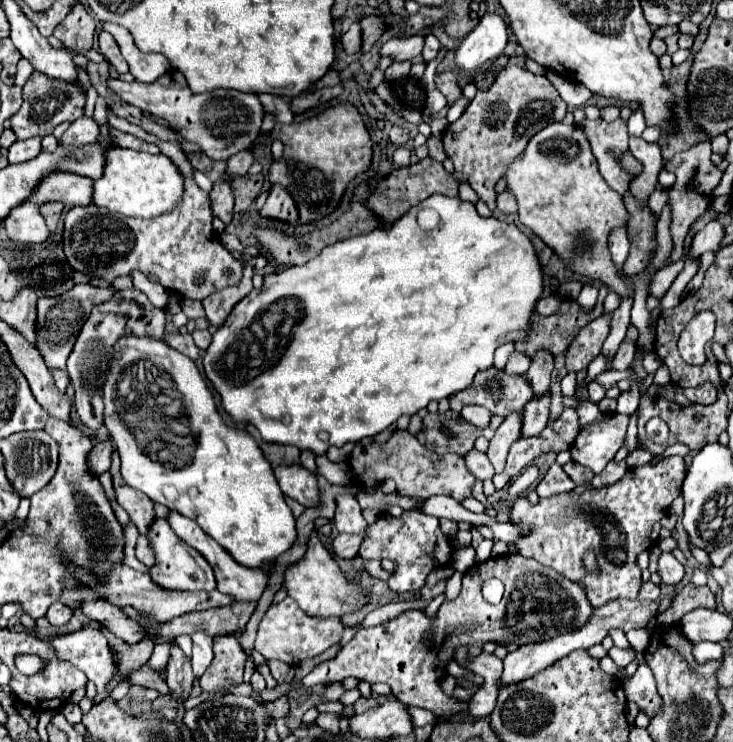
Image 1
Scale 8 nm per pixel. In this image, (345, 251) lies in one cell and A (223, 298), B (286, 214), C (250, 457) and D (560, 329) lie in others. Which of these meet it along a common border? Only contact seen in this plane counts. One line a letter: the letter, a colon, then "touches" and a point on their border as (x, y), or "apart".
A: touches (234, 306)
B: apart
C: touches (207, 382)
D: touches (528, 329)

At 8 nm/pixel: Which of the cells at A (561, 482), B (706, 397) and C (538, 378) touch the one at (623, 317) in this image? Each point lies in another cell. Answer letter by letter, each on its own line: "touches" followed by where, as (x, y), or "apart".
A: apart
B: apart
C: apart

